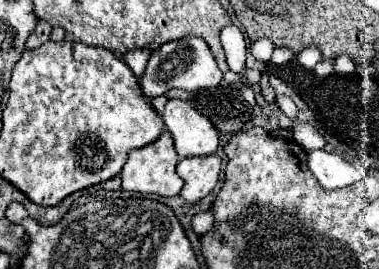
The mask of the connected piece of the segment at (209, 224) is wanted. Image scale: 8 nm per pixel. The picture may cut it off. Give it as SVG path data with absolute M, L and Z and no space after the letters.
M212 209L194 215L194 219L192 219L192 227L194 227L194 231L196 231L198 235L208 233L208 231L214 227L214 215L212 215Z

